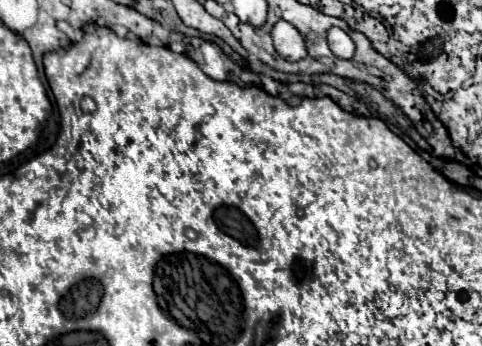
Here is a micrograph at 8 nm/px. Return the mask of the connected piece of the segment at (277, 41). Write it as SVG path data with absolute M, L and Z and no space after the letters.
M278 21L274 25L274 29L272 29L272 41L274 41L274 49L286 61L300 61L300 59L304 59L308 55L302 35L288 21Z

